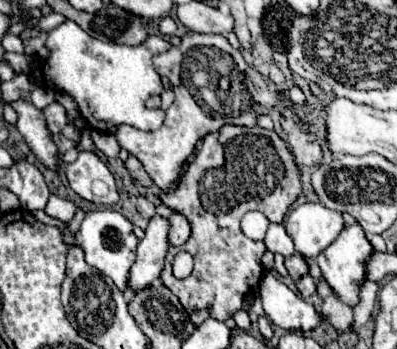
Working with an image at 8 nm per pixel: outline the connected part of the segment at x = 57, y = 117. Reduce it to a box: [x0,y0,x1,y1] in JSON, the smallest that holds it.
[42,102,68,134]

